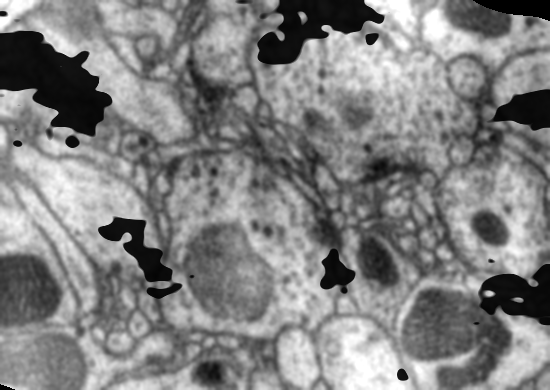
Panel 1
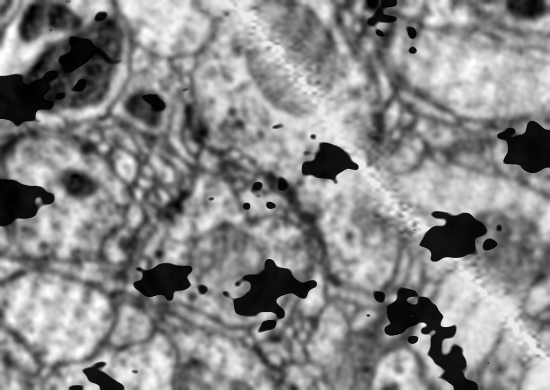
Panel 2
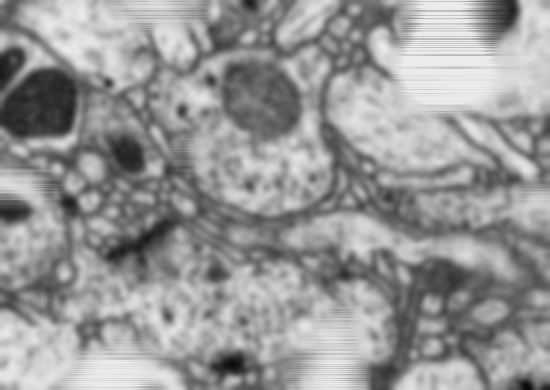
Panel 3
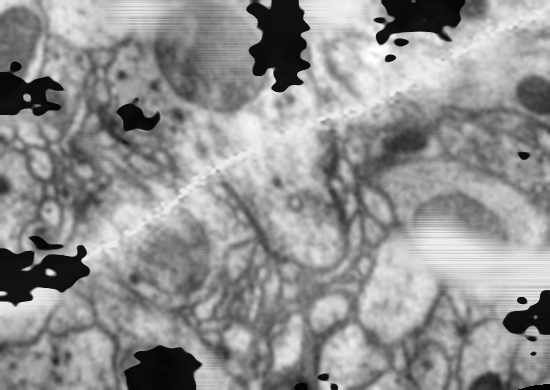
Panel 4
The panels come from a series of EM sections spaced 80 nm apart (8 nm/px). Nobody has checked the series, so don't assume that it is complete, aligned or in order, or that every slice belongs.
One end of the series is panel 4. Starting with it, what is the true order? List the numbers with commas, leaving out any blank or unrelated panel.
4, 2, 1, 3

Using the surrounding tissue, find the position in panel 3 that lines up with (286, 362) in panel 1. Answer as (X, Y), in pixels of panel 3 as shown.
(185, 28)

